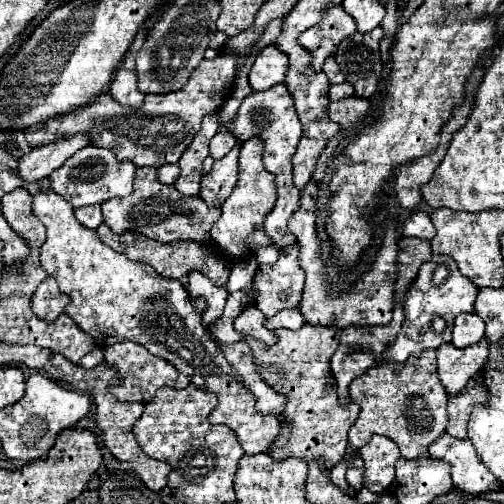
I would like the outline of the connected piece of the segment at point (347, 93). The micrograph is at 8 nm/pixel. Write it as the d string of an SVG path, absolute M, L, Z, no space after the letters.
M346 81L340 85L332 85L330 87L330 101L338 101L338 99L346 99L346 97L354 97L354 87Z

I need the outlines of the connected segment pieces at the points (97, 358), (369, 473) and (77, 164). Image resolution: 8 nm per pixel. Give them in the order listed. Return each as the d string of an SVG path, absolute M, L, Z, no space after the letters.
M100 347L92 349L90 353L86 353L86 357L82 357L82 361L80 361L78 365L84 367L84 369L92 369L92 367L96 367L98 363L102 363L102 349L100 349Z
M374 435L370 443L358 451L358 457L364 461L362 485L372 493L386 491L394 481L394 465L400 459L396 443L382 435Z
M88 145L86 149L80 149L78 153L74 153L74 157L70 157L60 169L56 169L48 177L48 181L50 181L50 189L60 197L64 197L72 207L86 207L86 205L100 205L110 197L130 195L134 171L136 167L130 165L130 161L118 163L110 149Z

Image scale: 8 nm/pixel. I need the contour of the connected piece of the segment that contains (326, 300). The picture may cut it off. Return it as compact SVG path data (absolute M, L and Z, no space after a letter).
M312 179L302 191L300 191L300 207L294 211L294 215L288 221L288 229L296 235L296 241L300 245L300 265L306 271L306 287L300 303L300 311L304 315L304 321L310 325L330 325L334 323L344 329L350 325L386 325L392 319L392 305L394 305L394 277L396 277L396 249L398 239L394 231L394 221L388 223L382 249L376 253L376 259L372 267L356 281L354 289L350 293L332 295L326 291L328 283L324 279L324 265L320 259L320 243L316 237L316 181Z

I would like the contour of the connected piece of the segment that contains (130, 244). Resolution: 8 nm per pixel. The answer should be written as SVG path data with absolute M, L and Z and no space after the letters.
M104 223L96 229L100 241L108 247L112 247L114 251L120 251L124 253L128 259L132 261L140 261L140 263L146 263L150 267L154 267L156 273L160 273L162 277L170 277L170 279L178 279L184 287L188 285L188 273L190 271L200 271L204 277L208 277L214 285L218 287L224 287L226 281L228 281L228 275L230 275L230 267L220 259L216 257L212 245L206 245L202 241L174 241L170 245L166 243L158 243L158 241L150 241L148 237L142 237L140 233L124 233L124 235L116 235L112 233Z

